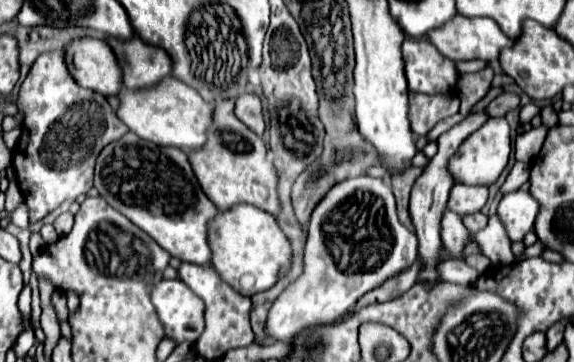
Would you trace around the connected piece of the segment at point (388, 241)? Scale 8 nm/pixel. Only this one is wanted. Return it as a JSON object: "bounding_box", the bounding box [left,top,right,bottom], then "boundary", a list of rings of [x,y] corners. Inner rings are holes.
{"bounding_box":[267,176,417,342],"boundary":[[[359,176],[339,182],[311,214],[303,254],[303,274],[291,282],[269,310],[267,342],[291,340],[309,326],[341,318],[369,290],[409,268],[417,260],[417,236],[397,218],[395,196],[381,178]]]}

